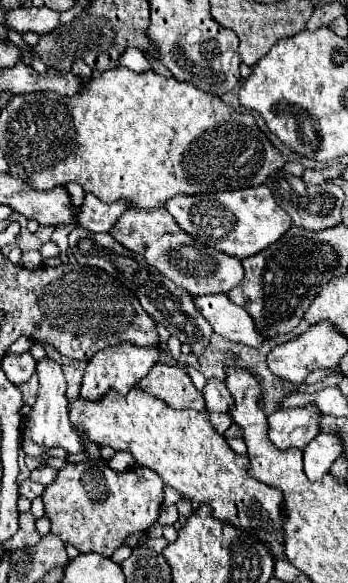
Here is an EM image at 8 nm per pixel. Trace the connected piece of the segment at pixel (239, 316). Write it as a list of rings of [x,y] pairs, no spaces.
[[[203,295],[195,297],[195,303],[213,331],[221,337],[249,347],[261,347],[267,341],[263,335],[259,335],[259,331],[255,331],[255,321],[251,321],[251,315],[247,315],[247,311],[243,311],[239,305],[231,303],[227,295]]]

